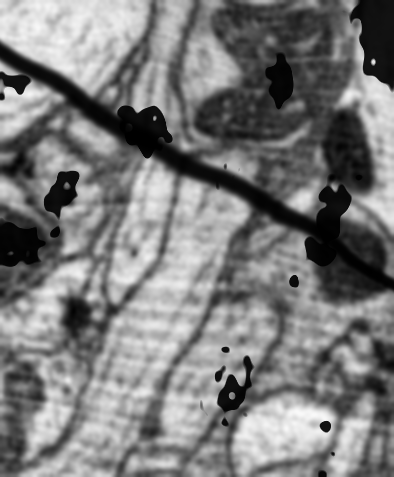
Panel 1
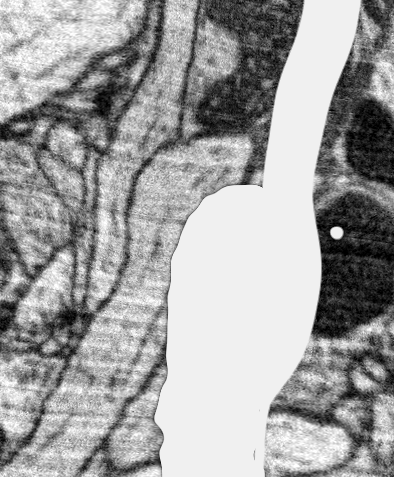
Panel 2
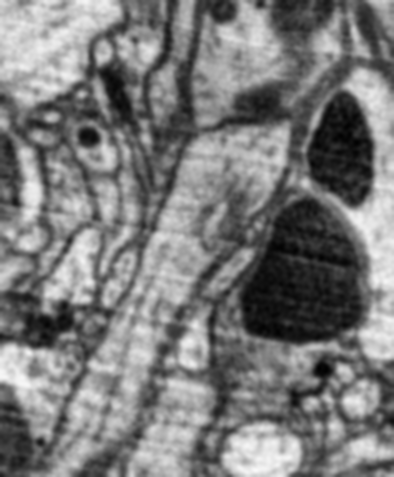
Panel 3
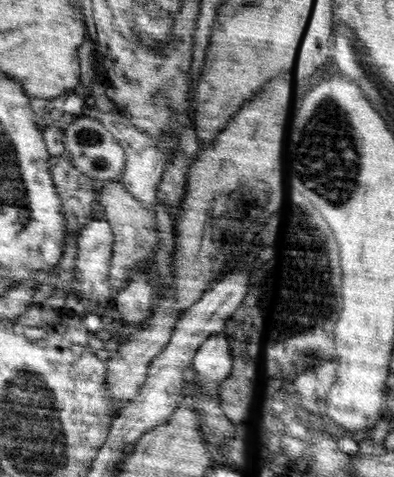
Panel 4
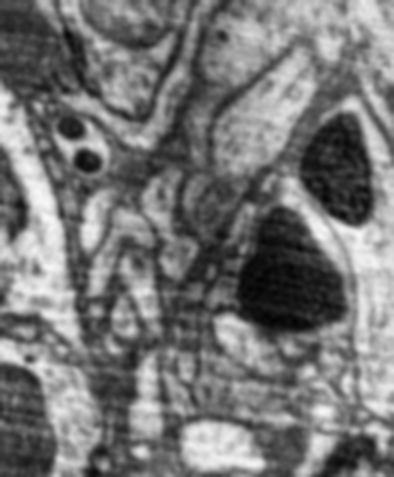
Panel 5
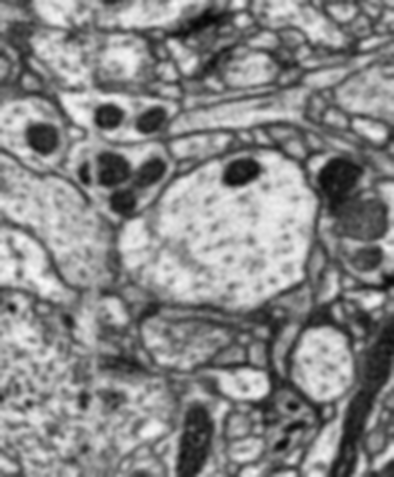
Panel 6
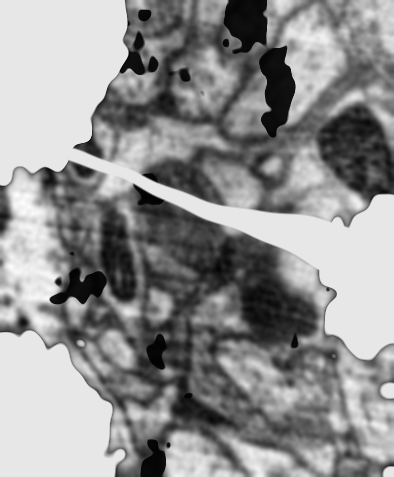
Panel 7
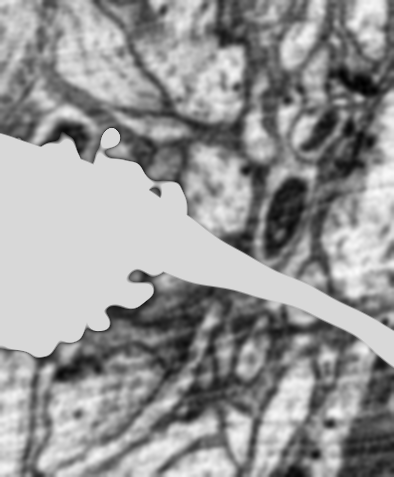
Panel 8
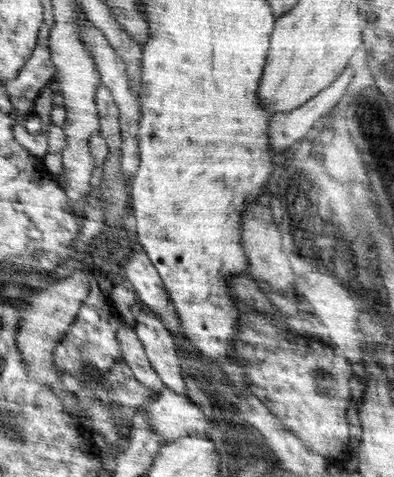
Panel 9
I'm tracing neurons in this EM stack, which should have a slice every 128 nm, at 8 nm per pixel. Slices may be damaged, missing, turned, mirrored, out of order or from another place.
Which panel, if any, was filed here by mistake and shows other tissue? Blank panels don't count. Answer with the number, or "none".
6

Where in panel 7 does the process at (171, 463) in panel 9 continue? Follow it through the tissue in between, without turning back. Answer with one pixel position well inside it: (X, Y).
(191, 462)

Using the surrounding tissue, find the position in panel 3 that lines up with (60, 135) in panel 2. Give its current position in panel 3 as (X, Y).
(94, 132)

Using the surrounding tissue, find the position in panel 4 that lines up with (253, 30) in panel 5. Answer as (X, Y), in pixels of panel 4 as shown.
(256, 31)

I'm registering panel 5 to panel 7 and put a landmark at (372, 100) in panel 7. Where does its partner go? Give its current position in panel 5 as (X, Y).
(359, 122)

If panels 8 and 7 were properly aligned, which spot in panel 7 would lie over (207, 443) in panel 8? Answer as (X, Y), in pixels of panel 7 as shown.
(177, 442)

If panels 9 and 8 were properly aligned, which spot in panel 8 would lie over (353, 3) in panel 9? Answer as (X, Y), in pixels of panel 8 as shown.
(51, 13)

